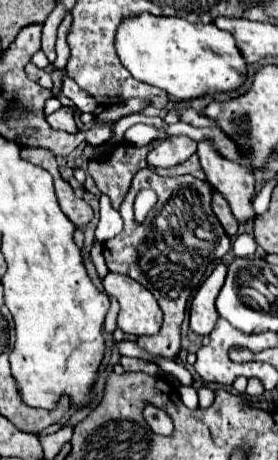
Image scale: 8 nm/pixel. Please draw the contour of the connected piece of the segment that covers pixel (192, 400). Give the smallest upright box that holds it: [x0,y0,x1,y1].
[178,385,198,409]

